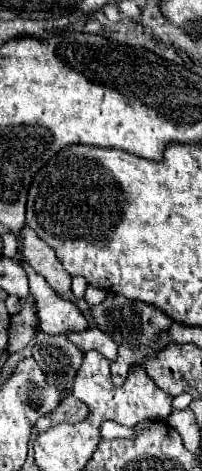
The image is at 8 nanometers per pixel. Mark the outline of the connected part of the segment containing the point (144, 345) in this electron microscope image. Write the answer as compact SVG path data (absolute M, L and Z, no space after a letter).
M108 295L100 305L96 305L90 311L98 323L98 329L112 335L112 339L116 339L118 343L118 359L112 361L112 379L116 387L124 385L124 379L128 377L128 371L130 371L130 363L142 363L146 357L156 355L162 349L162 345L154 345L154 337L162 329L168 329L174 323L168 315L158 311L158 307L142 301L126 299L122 295Z

